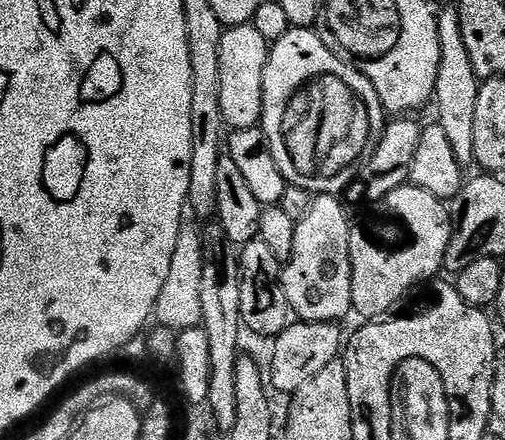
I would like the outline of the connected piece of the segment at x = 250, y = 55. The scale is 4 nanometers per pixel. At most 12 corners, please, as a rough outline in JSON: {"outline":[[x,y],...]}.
{"outline":[[225,28],[221,111],[233,130],[264,116],[270,42]]}

